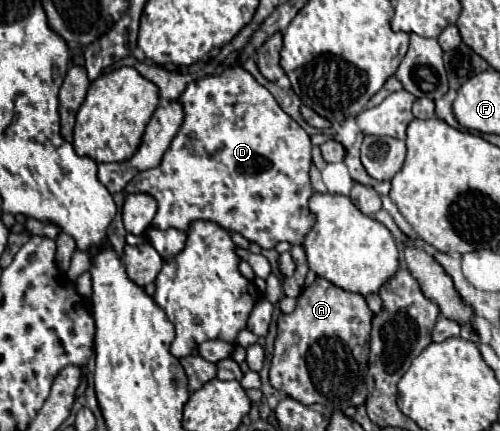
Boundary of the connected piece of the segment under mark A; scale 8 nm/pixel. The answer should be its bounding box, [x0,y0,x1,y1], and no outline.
[270,278,372,410]

